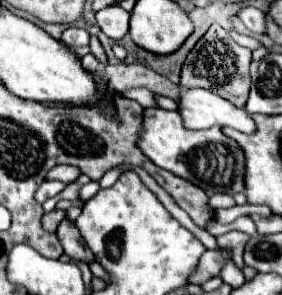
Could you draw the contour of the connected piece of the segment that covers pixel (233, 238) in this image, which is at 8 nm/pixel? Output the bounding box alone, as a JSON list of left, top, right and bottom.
[216,230,250,270]

